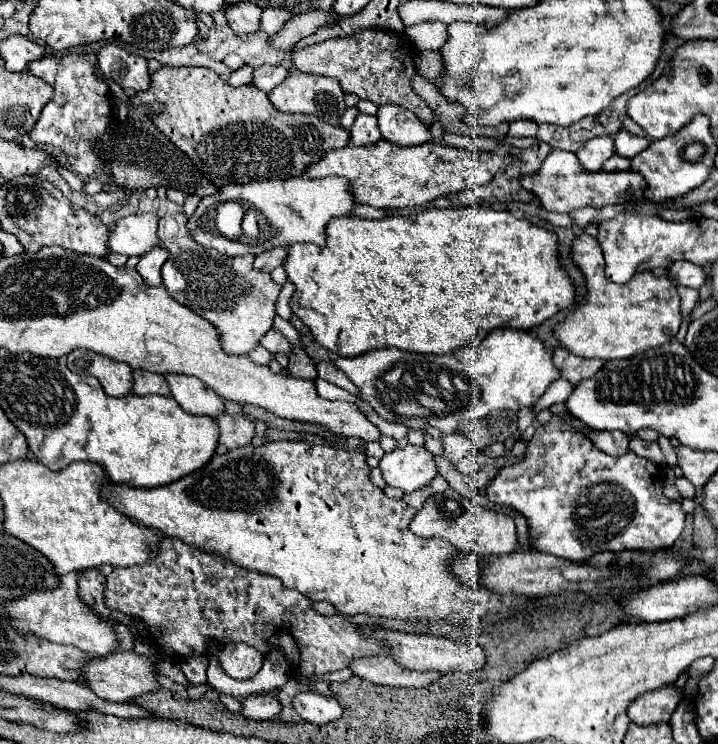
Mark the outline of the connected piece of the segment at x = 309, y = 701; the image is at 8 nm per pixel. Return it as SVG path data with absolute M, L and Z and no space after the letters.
M302 692L302 694L294 696L292 706L302 716L302 720L306 720L310 724L322 726L322 724L334 722L342 716L342 706L336 700L316 694L316 692Z

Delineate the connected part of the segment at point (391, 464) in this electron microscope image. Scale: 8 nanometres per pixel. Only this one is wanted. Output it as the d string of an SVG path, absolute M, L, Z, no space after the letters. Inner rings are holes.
M412 444L384 454L380 458L380 470L386 484L400 488L402 492L420 490L438 474L432 454L424 446Z

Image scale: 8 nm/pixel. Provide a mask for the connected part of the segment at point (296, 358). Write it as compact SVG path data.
M292 346L292 352L288 356L288 368L290 368L290 374L298 376L298 378L310 378L310 380L314 380L318 376L314 362L298 346Z

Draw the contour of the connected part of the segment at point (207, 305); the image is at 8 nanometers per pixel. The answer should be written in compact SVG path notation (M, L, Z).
M186 214L160 218L158 238L170 252L162 266L162 284L168 294L218 330L220 344L226 354L248 354L256 348L262 334L272 330L272 320L276 316L274 302L280 294L280 286L272 282L270 274L258 272L252 266L254 254L228 258L220 252L194 244L186 230Z

